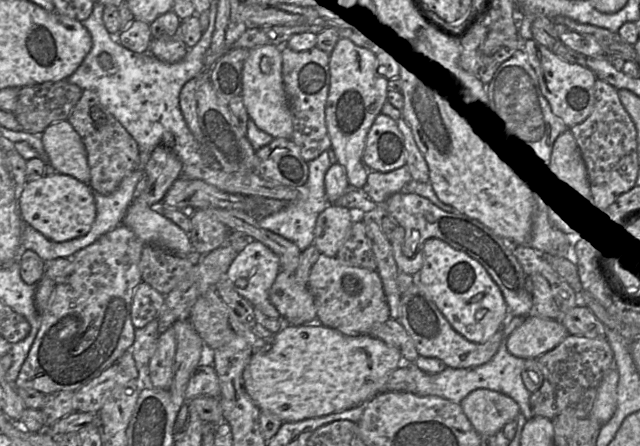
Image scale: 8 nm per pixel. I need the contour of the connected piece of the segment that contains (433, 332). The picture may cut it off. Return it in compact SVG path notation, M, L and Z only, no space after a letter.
M414 278L414 283L401 295L400 316L397 319L412 337L419 355L442 360L452 368L471 368L488 362L497 352L503 327L484 343L474 343L456 332L437 308L425 287Z

